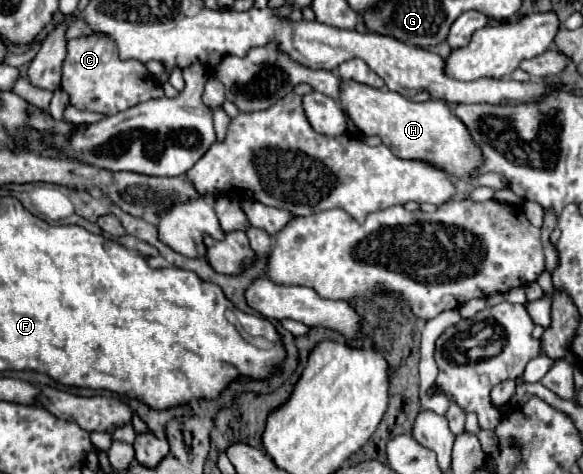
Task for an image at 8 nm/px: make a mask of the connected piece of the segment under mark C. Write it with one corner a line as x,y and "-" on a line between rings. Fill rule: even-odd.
81,36
67,42
67,58
63,62
61,88
69,94
71,104
77,110
89,110
111,116
145,100
163,98
163,88
149,82
155,80
151,78
147,66
139,60
119,60
117,48
113,46
113,42
109,42
109,38

